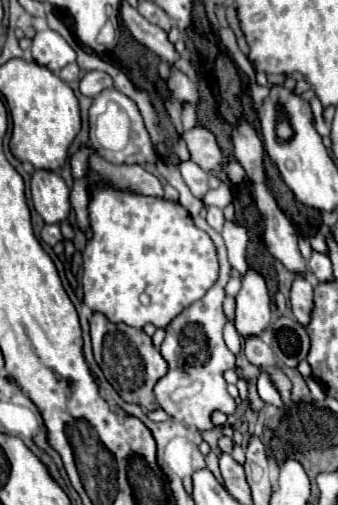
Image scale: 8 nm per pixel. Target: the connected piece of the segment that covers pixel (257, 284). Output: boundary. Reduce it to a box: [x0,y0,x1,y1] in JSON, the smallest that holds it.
[235,269,271,339]

